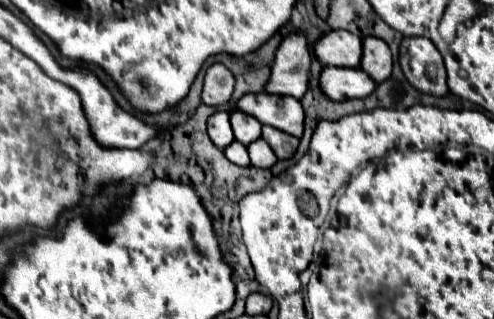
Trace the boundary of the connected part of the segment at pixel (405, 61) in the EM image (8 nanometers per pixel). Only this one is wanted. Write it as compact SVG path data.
M424 36L402 38L400 66L408 82L412 82L416 90L434 96L444 96L448 92L442 54L430 42L430 38Z

